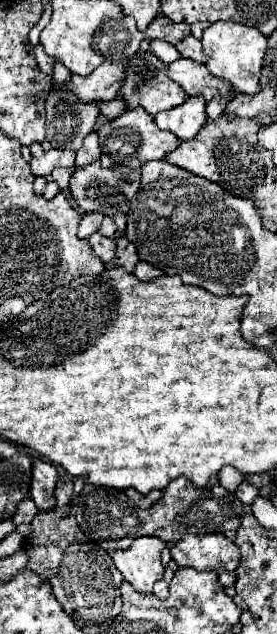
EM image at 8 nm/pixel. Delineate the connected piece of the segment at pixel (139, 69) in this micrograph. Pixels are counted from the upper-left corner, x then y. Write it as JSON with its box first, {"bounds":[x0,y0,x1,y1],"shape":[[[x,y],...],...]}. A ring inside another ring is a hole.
{"bounds":[118,50,186,114],"shape":[[[138,50],[132,58],[130,58],[130,66],[124,68],[124,80],[120,82],[120,90],[118,90],[118,98],[126,102],[128,108],[138,108],[142,106],[148,114],[158,114],[162,110],[174,108],[178,104],[182,104],[186,100],[186,94],[182,92],[182,86],[174,84],[174,80],[170,80],[168,72],[166,72],[166,62],[162,62],[152,50]]]}

